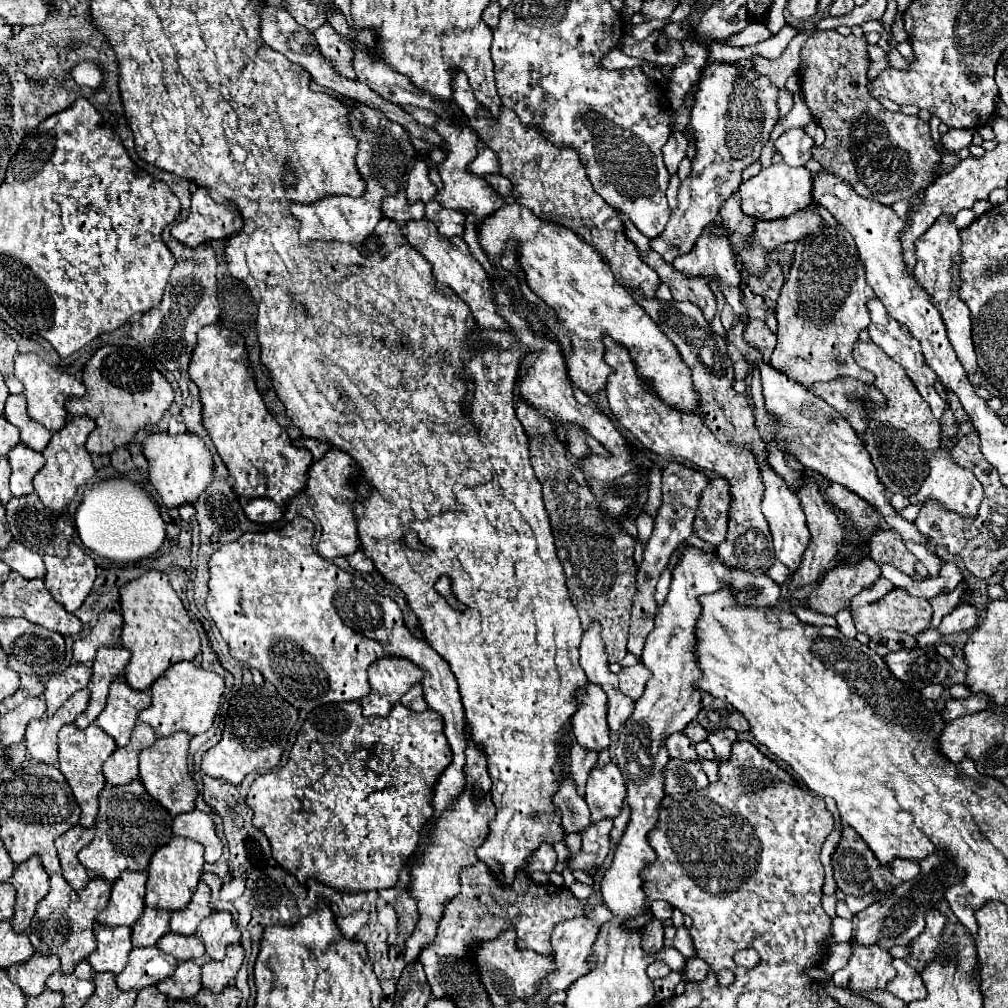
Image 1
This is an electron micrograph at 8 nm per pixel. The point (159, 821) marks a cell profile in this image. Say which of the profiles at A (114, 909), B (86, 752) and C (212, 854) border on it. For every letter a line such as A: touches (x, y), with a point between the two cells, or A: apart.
A: touches (125, 871)
B: touches (97, 805)
C: touches (171, 827)

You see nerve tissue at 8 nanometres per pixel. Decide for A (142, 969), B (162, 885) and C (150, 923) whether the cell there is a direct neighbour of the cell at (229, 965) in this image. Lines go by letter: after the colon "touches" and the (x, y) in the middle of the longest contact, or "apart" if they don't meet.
A: apart
B: apart
C: apart

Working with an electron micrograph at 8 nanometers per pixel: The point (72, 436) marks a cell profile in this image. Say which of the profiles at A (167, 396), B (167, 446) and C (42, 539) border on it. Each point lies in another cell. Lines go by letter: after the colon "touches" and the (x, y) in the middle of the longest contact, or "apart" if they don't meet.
A: touches (90, 433)
B: apart
C: touches (47, 506)

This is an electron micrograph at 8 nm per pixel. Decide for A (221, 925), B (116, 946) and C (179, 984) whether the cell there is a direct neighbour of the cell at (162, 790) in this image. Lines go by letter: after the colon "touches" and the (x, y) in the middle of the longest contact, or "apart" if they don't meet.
A: apart
B: apart
C: apart

